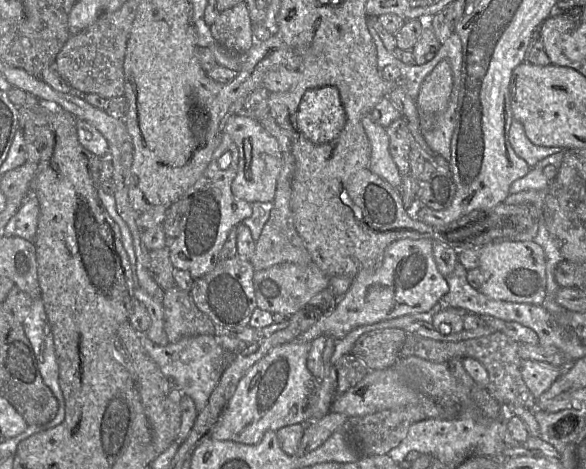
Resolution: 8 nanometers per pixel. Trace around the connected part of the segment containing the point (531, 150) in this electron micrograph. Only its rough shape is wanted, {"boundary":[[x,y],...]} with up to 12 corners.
{"boundary":[[515,118],[509,139],[530,168],[550,155],[567,150],[533,144]]}

